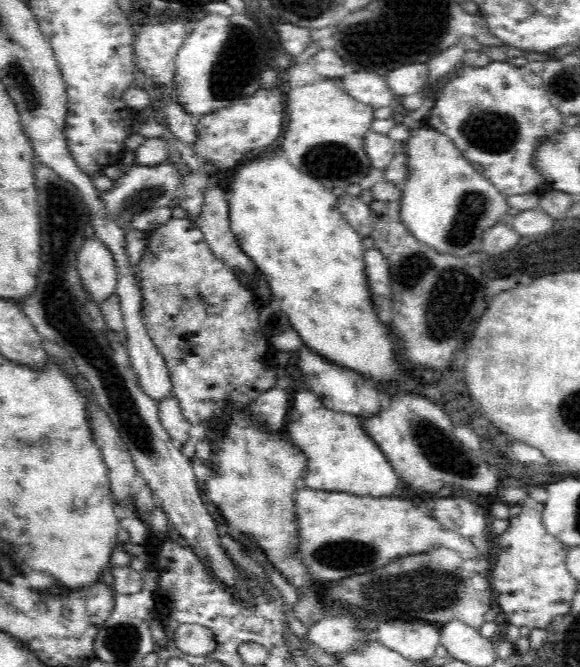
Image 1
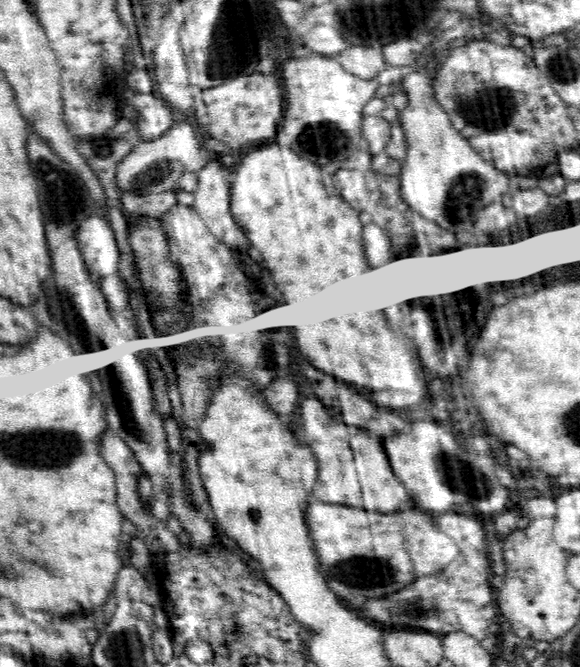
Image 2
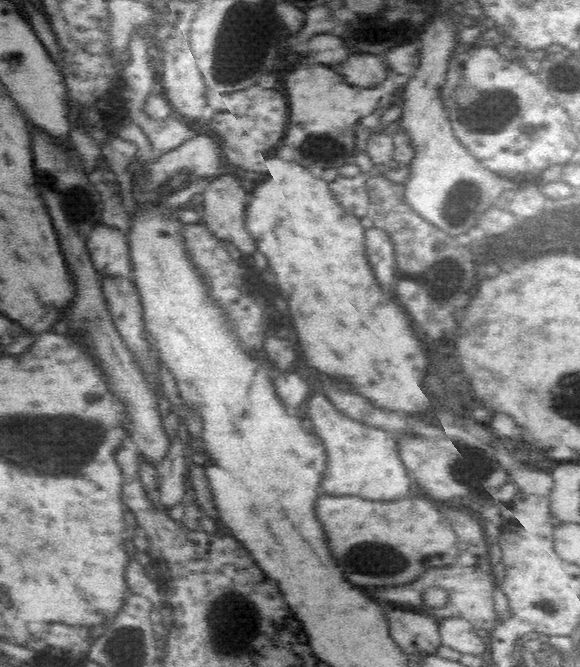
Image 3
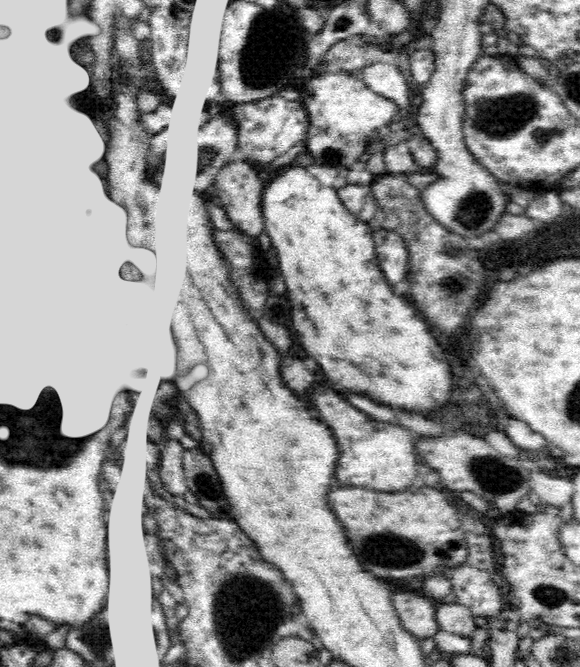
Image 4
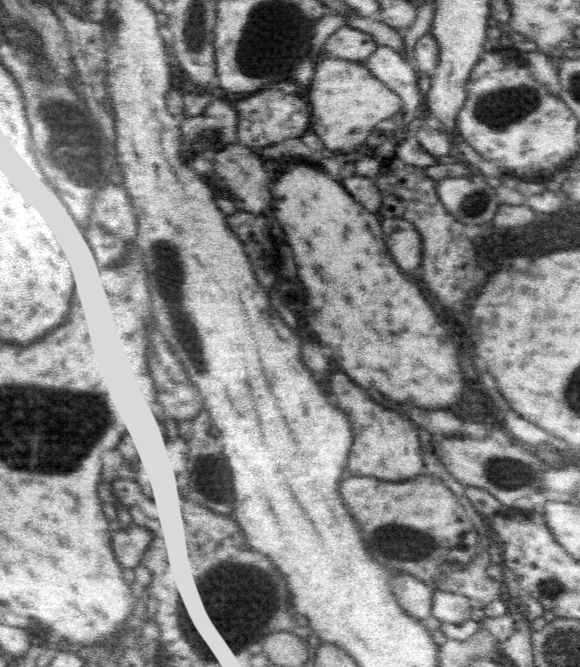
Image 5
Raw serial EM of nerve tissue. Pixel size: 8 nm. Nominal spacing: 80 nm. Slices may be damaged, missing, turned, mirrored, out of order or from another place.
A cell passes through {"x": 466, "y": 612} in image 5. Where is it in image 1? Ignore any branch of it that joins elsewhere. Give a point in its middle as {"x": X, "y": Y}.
{"x": 465, "y": 643}

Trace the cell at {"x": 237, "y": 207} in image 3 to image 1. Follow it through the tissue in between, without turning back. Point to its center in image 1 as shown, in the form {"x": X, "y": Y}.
{"x": 215, "y": 219}

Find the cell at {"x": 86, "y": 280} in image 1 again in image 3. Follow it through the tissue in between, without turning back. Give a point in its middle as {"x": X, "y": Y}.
{"x": 108, "y": 248}

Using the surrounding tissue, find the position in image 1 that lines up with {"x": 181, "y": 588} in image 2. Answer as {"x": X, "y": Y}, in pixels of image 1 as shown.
{"x": 178, "y": 575}

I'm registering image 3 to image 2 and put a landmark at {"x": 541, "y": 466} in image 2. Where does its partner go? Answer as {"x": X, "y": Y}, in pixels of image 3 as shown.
{"x": 532, "y": 442}

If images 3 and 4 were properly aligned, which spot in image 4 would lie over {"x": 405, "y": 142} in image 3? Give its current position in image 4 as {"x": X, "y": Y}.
{"x": 416, "y": 151}

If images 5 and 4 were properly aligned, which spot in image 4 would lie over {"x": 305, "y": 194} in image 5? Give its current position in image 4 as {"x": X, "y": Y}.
{"x": 299, "y": 202}

